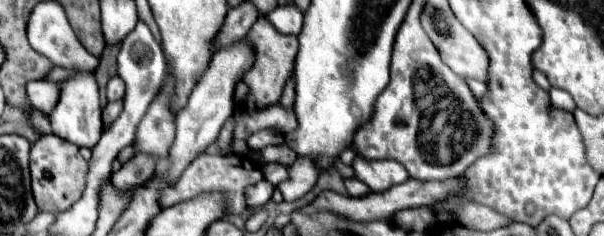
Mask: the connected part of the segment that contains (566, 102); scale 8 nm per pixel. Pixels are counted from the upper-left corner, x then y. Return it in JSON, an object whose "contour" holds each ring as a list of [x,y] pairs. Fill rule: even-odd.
{"contour":[[[552,90],[552,100],[554,100],[554,102],[560,102],[560,108],[562,108],[562,110],[574,112],[574,108],[576,108],[572,96],[570,96],[568,92],[564,92],[564,90],[560,90],[560,92],[558,92],[558,90]]]}

